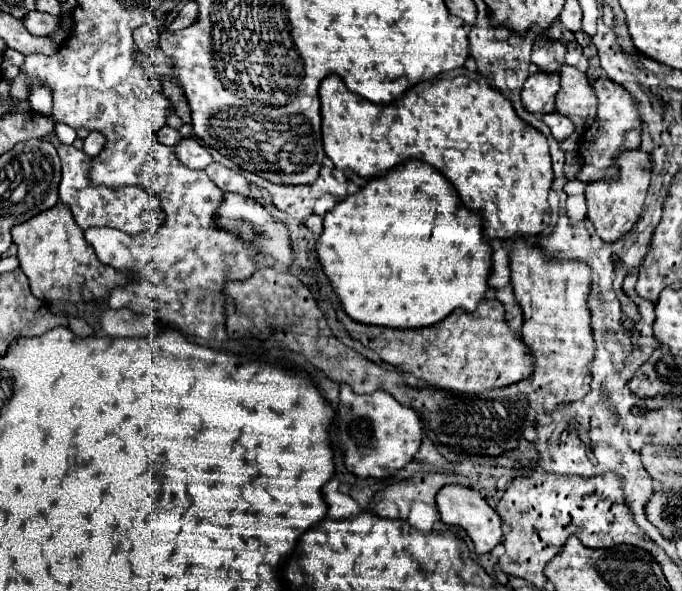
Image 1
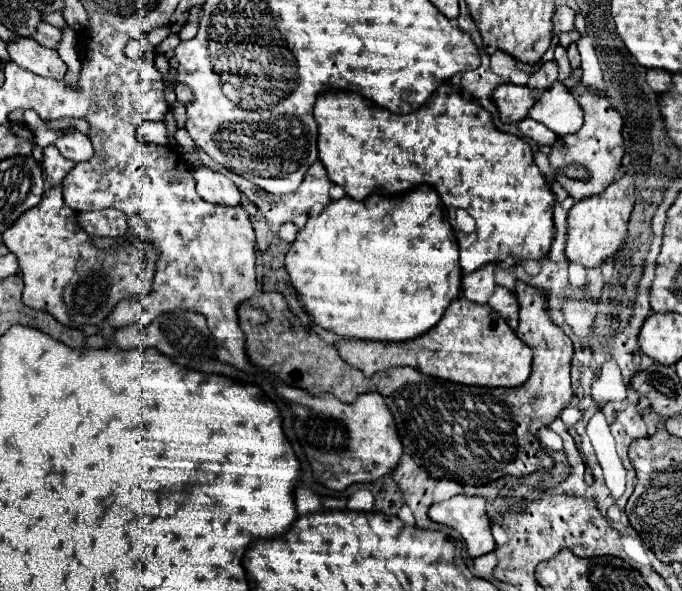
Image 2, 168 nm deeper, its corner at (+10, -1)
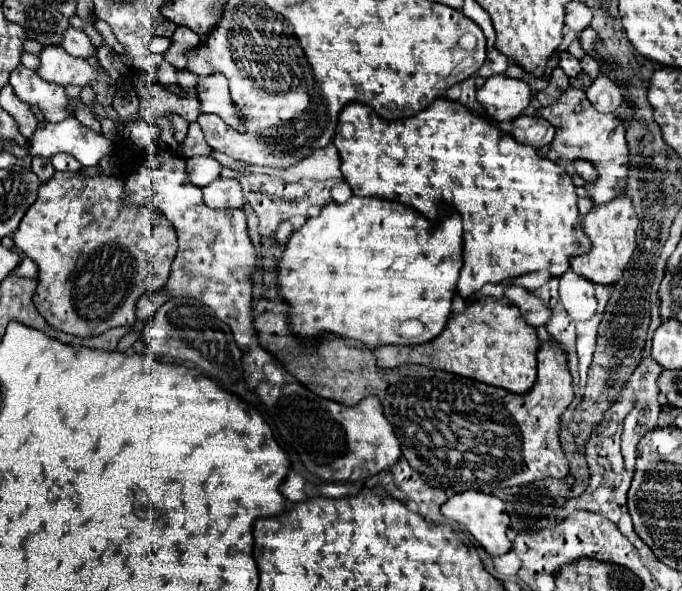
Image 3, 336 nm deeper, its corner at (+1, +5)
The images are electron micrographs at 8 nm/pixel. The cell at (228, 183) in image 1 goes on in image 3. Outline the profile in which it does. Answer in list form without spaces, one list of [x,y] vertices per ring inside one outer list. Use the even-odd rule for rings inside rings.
[[[217,178],[203,188],[203,200],[207,206],[221,210],[221,208],[241,208],[245,204],[243,188],[237,178]]]

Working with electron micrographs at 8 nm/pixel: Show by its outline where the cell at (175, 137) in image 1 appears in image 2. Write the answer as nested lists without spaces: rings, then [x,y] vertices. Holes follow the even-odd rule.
[[[144,122],[138,128],[138,140],[146,142],[146,144],[168,144],[168,136],[166,136],[166,126],[162,122]]]

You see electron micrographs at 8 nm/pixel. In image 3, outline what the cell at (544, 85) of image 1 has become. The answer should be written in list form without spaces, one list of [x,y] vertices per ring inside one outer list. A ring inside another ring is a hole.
[[[491,76],[477,90],[477,100],[485,106],[487,114],[497,122],[515,120],[531,102],[531,88],[523,80],[507,76]]]

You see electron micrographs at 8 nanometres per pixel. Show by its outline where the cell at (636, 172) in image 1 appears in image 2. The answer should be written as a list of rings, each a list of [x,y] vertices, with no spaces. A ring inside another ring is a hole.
[[[624,174],[606,192],[576,202],[568,214],[566,258],[586,268],[598,268],[608,258],[616,258],[628,240],[628,222],[634,210],[634,180]]]

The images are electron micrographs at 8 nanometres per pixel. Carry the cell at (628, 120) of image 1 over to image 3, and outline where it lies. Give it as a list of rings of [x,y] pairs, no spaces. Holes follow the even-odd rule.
[[[569,86],[563,90],[561,98],[547,106],[541,108],[539,118],[549,120],[555,126],[555,138],[551,142],[551,150],[547,152],[547,158],[559,164],[577,186],[587,186],[587,194],[595,204],[603,204],[619,196],[627,184],[627,172],[629,172],[629,148],[625,140],[625,124],[615,116],[615,114],[603,114],[593,108],[593,104],[587,100],[585,90]],[[579,106],[583,106],[583,112],[575,112]],[[585,158],[593,162],[599,170],[599,180],[597,182],[583,182],[575,170],[573,170],[573,160]]]

